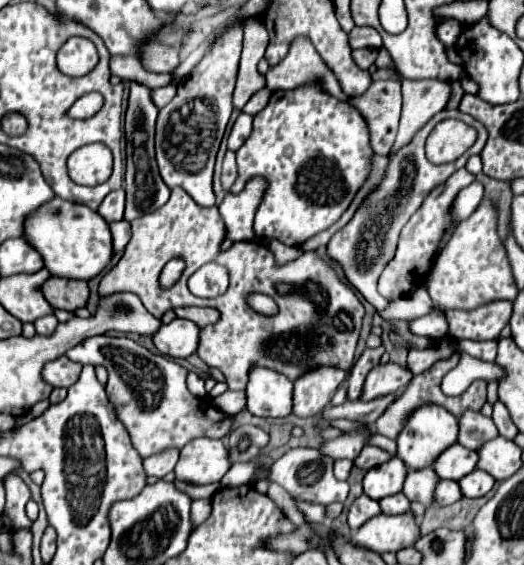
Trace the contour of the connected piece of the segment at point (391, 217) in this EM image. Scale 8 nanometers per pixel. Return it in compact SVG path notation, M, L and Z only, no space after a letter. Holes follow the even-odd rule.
M443 109L437 115L433 115L433 119L429 119L429 123L413 137L413 141L403 147L399 153L395 153L395 157L391 157L389 161L389 169L387 175L381 183L381 187L359 207L359 211L355 213L355 217L349 221L349 225L345 225L341 231L337 231L333 235L333 239L327 245L327 253L341 263L349 283L379 311L383 311L389 301L377 293L377 279L385 267L385 263L389 263L389 259L395 253L397 247L397 239L401 233L401 227L409 221L409 217L413 215L413 211L417 211L417 207L421 205L421 199L425 199L425 195L441 181L449 179L449 175L463 167L467 163L467 157L459 157L453 163L445 163L445 165L433 165L427 161L425 157L425 139L431 133L431 129L443 121L443 119L461 119L463 123L471 125L477 129L477 141L475 145L471 145L471 149L467 149L467 157L479 153L487 141L488 133L485 127L476 119L461 111L449 111ZM369 227L373 227L373 231L369 231Z

